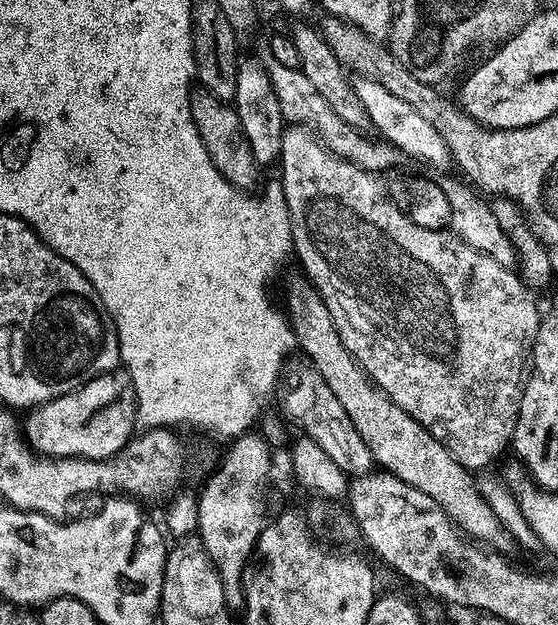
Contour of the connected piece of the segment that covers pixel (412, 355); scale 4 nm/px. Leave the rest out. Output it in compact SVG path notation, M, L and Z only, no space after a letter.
M290 130L282 138L282 177L280 183L282 192L286 196L286 205L290 211L290 239L292 252L302 263L305 277L313 284L320 295L326 293L326 282L332 290L340 296L340 302L346 310L346 316L356 322L360 334L344 334L346 349L354 356L362 367L362 371L381 388L396 406L400 406L420 426L424 426L437 438L440 443L461 462L464 467L471 470L486 468L502 451L511 447L514 439L514 427L522 401L524 381L528 375L528 361L531 359L538 325L540 311L538 304L529 288L522 283L517 271L500 266L500 262L492 262L488 254L480 254L472 246L468 246L459 236L449 230L425 228L416 226L416 222L405 211L402 212L386 197L379 177L367 168L356 166L352 162L342 160L334 155L325 144L319 142L309 131Z

